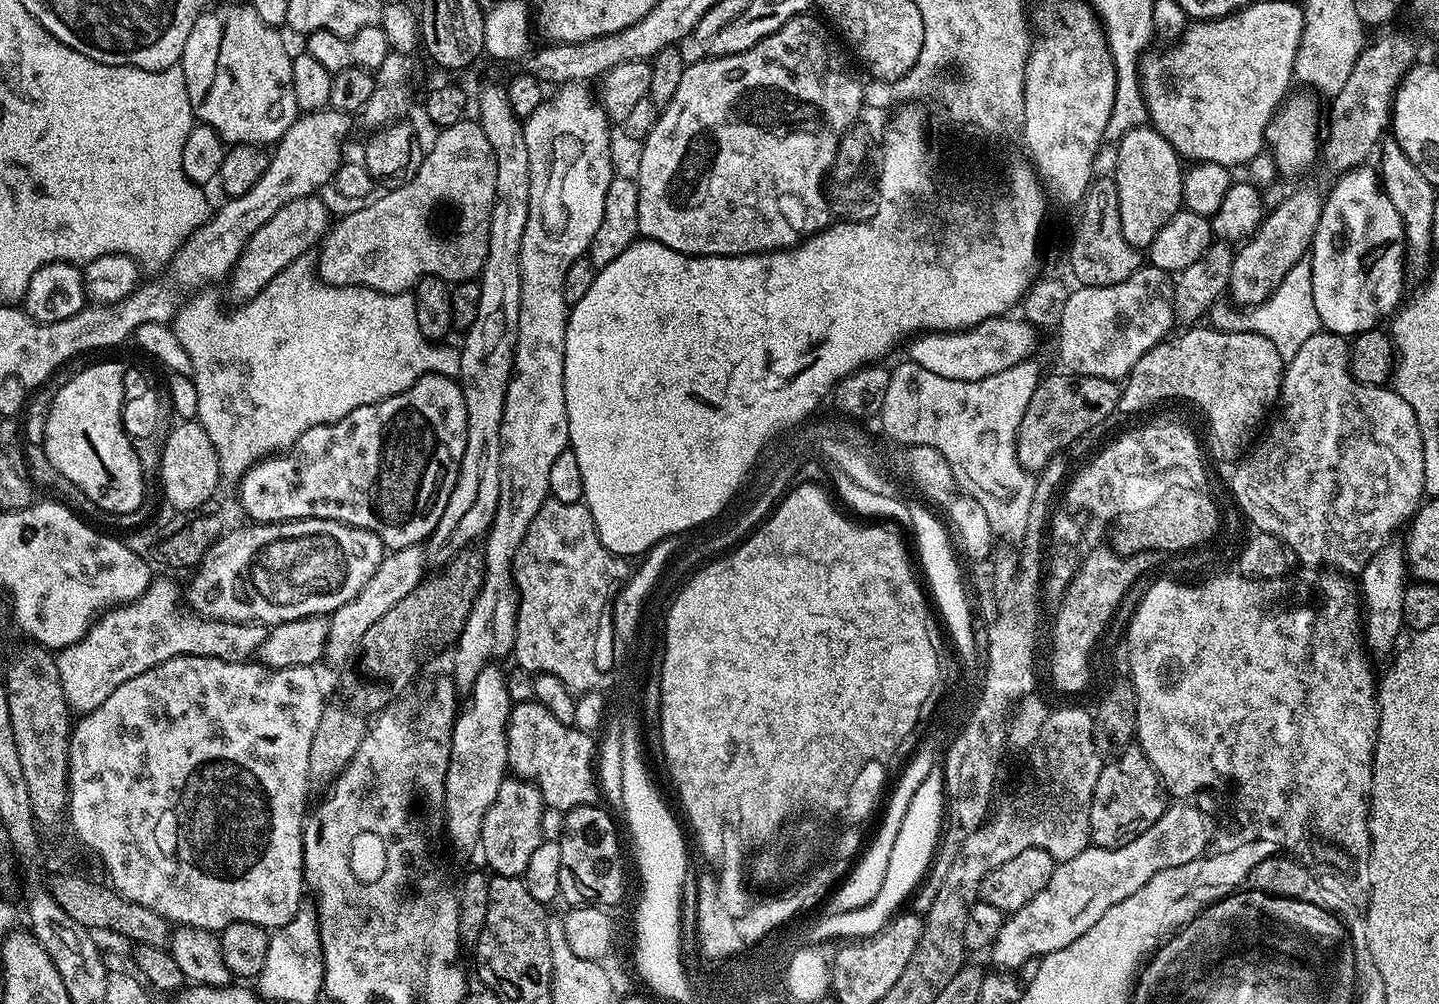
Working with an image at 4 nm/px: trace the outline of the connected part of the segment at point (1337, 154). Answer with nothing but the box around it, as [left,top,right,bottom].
[1322,32,1417,174]

